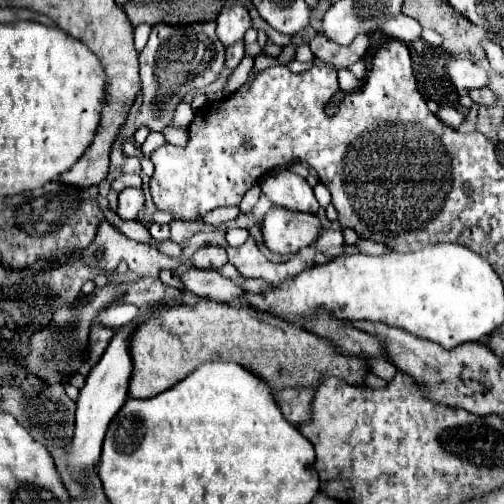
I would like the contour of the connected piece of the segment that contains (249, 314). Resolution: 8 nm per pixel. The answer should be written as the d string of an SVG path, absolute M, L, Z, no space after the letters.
M204 298L192 306L178 304L178 308L160 308L160 312L148 318L132 336L130 352L134 372L130 398L152 398L184 380L184 376L204 362L234 360L270 384L290 424L306 424L312 418L314 386L318 388L328 376L364 386L364 376L370 372L364 358L344 356L330 340L284 318L278 318L278 326L260 318L264 316L248 306L220 304Z

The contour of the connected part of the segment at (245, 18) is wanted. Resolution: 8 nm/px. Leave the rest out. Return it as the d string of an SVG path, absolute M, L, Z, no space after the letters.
M244 6L224 8L216 22L218 22L216 34L224 46L232 46L234 42L242 40L246 30L252 26L252 18Z

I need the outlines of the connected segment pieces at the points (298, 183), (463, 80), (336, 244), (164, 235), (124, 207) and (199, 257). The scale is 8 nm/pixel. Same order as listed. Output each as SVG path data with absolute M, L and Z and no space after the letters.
M282 170L278 174L266 176L260 188L262 194L274 206L296 210L296 212L310 212L310 214L316 214L320 208L310 184L304 178L292 174L290 170Z
M450 58L448 60L448 74L456 88L484 88L488 86L488 72L480 68L476 62L466 58Z
M322 230L322 234L318 236L314 250L316 252L324 252L326 256L338 256L344 252L344 236L338 230Z
M153 223L149 228L149 232L156 242L164 242L164 240L170 238L170 226L168 224Z
M124 188L118 196L118 216L122 220L136 220L144 206L144 194L140 188Z
M204 246L194 252L190 262L200 270L220 270L226 264L226 250L220 246Z

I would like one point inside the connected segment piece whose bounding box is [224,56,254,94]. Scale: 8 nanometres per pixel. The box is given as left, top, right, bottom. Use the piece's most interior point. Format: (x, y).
(239, 76)

